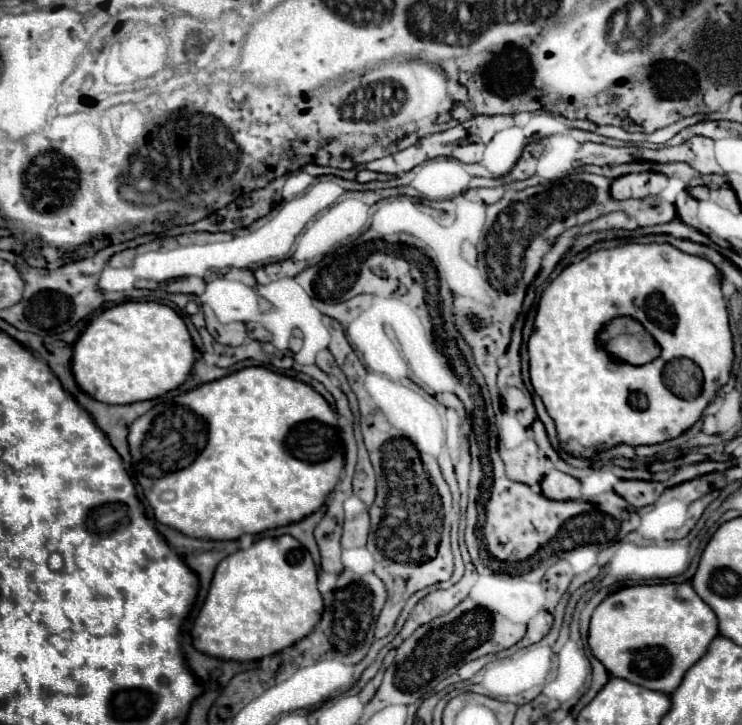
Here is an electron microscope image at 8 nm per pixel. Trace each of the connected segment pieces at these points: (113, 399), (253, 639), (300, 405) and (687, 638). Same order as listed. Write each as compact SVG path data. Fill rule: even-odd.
M126 301L104 309L72 345L72 375L80 389L100 403L108 405L128 405L136 401L146 401L160 397L186 381L194 367L194 343L186 329L182 317L168 305L146 301Z
M290 535L260 539L250 549L224 557L214 571L210 591L190 631L194 649L226 661L256 661L298 643L322 617L324 603L316 589L316 577L316 567L308 549Z
M246 367L236 373L230 373L222 379L204 383L192 391L186 391L182 395L164 399L156 403L148 413L138 417L130 427L128 427L128 447L130 447L130 457L132 457L132 469L138 485L144 491L144 497L148 499L150 507L154 509L156 521L160 521L166 527L172 527L188 537L196 539L212 539L212 541L228 541L228 539L238 539L244 533L258 535L268 529L276 529L282 525L296 523L314 511L318 511L324 505L324 499L328 493L336 487L340 479L340 471L344 465L342 457L342 445L336 429L336 413L330 409L326 399L314 391L310 385L296 381L292 377L284 377L280 373L274 373L266 367Z
M690 583L634 585L608 595L594 609L588 647L612 677L670 695L716 635L718 619L704 601L700 605Z

